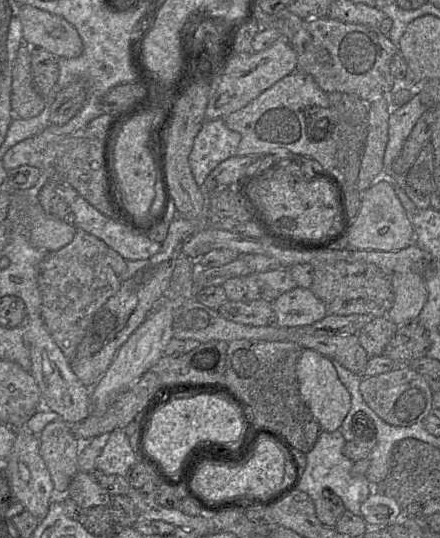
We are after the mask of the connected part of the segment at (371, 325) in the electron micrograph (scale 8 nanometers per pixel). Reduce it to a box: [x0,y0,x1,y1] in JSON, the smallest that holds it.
[357,316,397,357]

